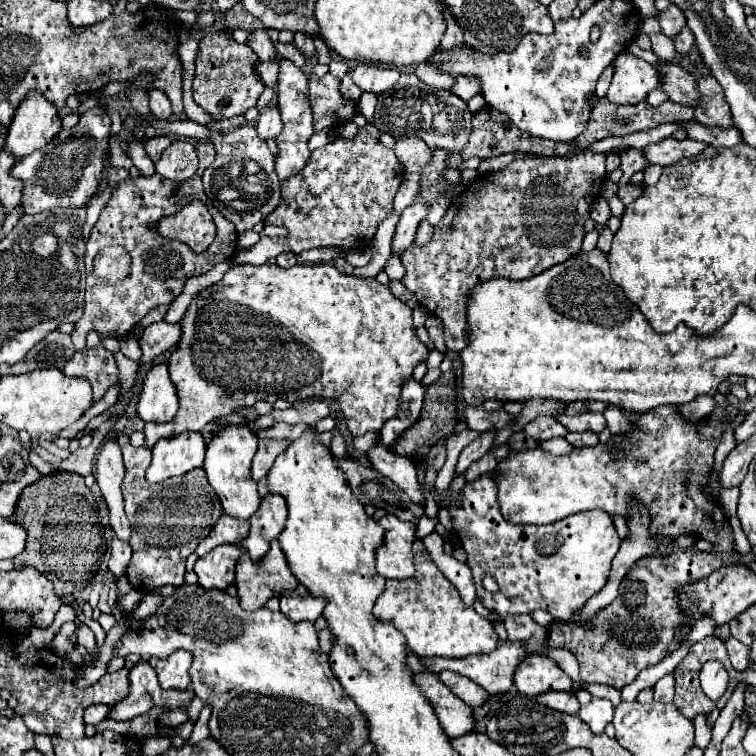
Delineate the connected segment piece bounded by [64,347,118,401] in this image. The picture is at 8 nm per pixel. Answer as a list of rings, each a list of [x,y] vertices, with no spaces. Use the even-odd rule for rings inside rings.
[[[104,347],[82,349],[64,365],[64,373],[70,377],[86,377],[94,389],[94,401],[102,399],[106,389],[118,379],[118,365],[114,355]]]

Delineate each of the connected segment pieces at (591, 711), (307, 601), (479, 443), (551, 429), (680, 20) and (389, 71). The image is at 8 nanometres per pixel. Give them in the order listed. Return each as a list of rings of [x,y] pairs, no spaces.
[[[578,689],[576,697],[580,701],[578,717],[592,729],[592,733],[604,733],[604,727],[612,721],[614,705],[608,699],[598,699],[586,689]]]
[[[280,597],[280,611],[294,623],[298,621],[316,621],[326,607],[324,597]]]
[[[496,429],[484,431],[480,433],[478,439],[474,439],[458,457],[458,465],[456,465],[456,473],[464,473],[472,461],[478,461],[482,455],[488,453],[488,449],[494,445],[494,437],[496,437]]]
[[[536,417],[528,425],[524,425],[524,433],[536,441],[540,439],[550,439],[556,435],[566,435],[568,429],[556,419],[556,417]]]
[[[670,5],[668,9],[660,11],[660,13],[658,13],[658,21],[660,21],[660,29],[662,29],[664,35],[668,35],[668,37],[676,35],[676,33],[686,25],[684,13],[682,13],[676,5]]]
[[[358,63],[350,69],[350,77],[362,91],[382,93],[388,87],[394,87],[400,71],[396,67],[380,67],[376,63]]]

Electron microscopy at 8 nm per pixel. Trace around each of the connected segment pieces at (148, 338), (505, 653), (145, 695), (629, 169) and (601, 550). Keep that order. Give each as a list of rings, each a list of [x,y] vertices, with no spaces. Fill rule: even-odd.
[[[158,321],[158,323],[148,325],[142,333],[142,339],[140,339],[142,359],[138,363],[140,365],[138,373],[144,371],[158,355],[162,355],[170,347],[174,347],[178,341],[180,341],[180,323]]]
[[[498,641],[496,651],[490,651],[488,655],[470,655],[468,659],[420,659],[422,665],[432,671],[432,673],[440,673],[442,669],[460,673],[472,681],[476,681],[478,685],[482,685],[488,693],[506,693],[512,689],[512,675],[516,673],[516,665],[520,665],[524,661],[524,657],[528,657],[530,651],[524,647],[522,641]]]
[[[140,661],[130,671],[130,695],[112,705],[110,715],[112,719],[134,719],[138,715],[146,715],[152,707],[166,707],[166,709],[180,709],[190,705],[194,699],[194,691],[164,691],[156,681],[156,671],[148,661]]]
[[[626,149],[626,151],[620,155],[620,157],[622,157],[622,165],[620,165],[620,169],[624,171],[622,179],[618,181],[620,187],[628,185],[628,183],[630,183],[630,177],[632,177],[636,171],[644,171],[644,167],[648,165],[648,161],[646,161],[640,153],[642,153],[640,149]]]
[[[484,473],[472,483],[466,483],[458,493],[458,499],[462,501],[462,507],[448,507],[454,533],[468,553],[476,593],[486,609],[494,609],[502,617],[544,609],[554,619],[570,621],[572,611],[582,607],[588,597],[604,587],[610,561],[620,547],[612,517],[606,511],[582,511],[580,515],[560,519],[560,523],[520,527],[520,523],[508,523],[502,519],[492,473]],[[486,575],[496,579],[496,593],[488,593],[482,587]]]

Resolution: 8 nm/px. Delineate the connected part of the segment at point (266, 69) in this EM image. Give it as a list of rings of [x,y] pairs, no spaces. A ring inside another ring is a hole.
[[[278,59],[268,61],[268,63],[258,61],[256,63],[256,73],[260,75],[260,79],[264,81],[266,87],[276,87],[276,83],[278,83]]]

